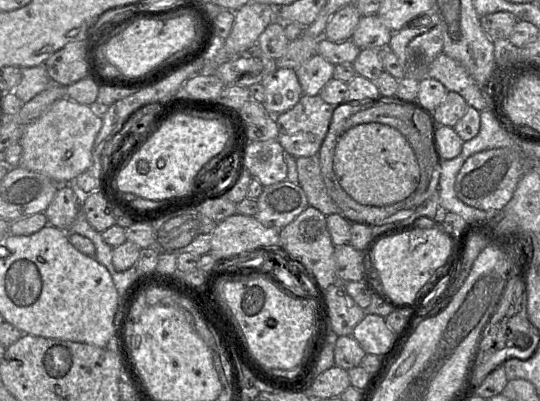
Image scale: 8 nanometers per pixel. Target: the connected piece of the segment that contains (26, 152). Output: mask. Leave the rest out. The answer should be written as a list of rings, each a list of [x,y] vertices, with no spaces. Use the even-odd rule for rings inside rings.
[[[64,97],[24,128],[20,139],[20,166],[44,174],[57,184],[73,185],[74,180],[92,165],[93,146],[101,127],[102,117],[95,107]]]

